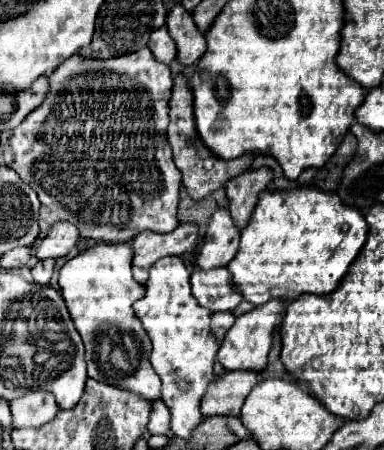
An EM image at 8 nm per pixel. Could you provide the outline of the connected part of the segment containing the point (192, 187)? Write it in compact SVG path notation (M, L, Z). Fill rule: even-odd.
M178 75L174 81L174 91L172 91L172 99L170 99L170 127L168 127L166 135L168 135L168 143L172 147L172 153L174 153L174 163L182 173L182 185L186 187L188 195L194 201L204 199L212 191L220 189L226 181L248 171L252 165L252 155L242 155L232 161L224 161L224 159L214 157L210 153L210 149L204 143L200 143L200 137L196 137L196 125L194 125L194 117L192 117L192 91L182 75Z

